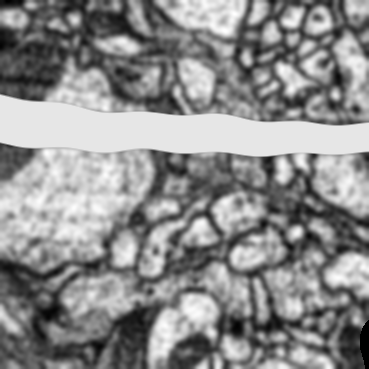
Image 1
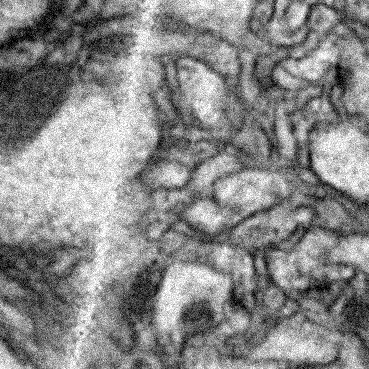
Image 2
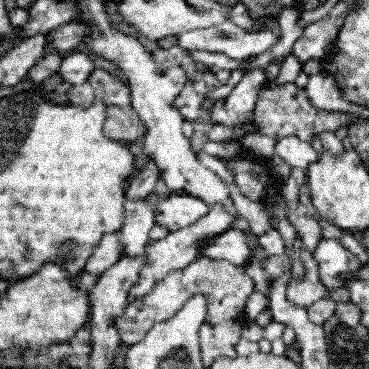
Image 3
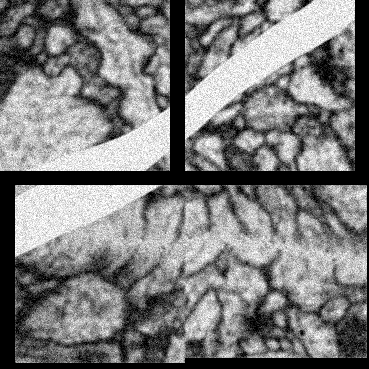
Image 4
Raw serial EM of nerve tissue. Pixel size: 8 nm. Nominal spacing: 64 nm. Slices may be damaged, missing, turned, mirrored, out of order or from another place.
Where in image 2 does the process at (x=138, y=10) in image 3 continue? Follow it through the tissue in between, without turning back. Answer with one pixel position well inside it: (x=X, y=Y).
(x=220, y=2)

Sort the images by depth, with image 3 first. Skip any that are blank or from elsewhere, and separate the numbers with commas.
3, 4, 1, 2

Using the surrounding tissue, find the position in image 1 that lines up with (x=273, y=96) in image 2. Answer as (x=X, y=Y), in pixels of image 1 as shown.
(x=271, y=90)

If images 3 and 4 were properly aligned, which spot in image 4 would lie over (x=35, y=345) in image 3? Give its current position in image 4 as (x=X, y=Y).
(x=59, y=344)

